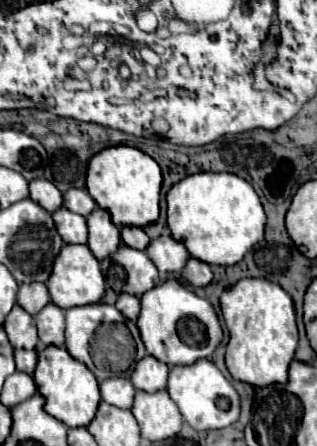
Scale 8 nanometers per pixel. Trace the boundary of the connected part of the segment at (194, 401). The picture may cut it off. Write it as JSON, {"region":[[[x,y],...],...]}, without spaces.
{"region":[[[197,360],[191,366],[171,366],[167,392],[183,418],[195,430],[219,430],[239,418],[239,396],[229,380],[209,360]]]}

